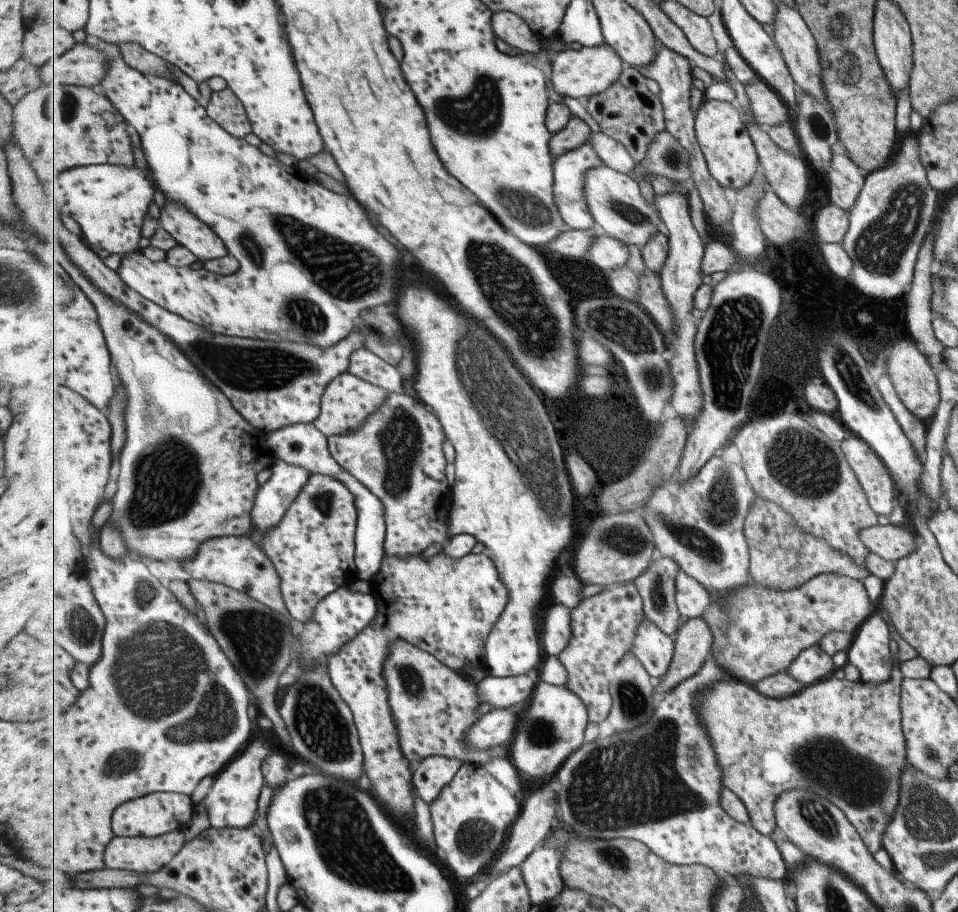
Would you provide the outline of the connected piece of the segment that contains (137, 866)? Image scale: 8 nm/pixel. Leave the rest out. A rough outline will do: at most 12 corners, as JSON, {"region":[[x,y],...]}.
{"region":[[181,829],[158,837],[116,836],[105,866],[158,872],[183,846]]}

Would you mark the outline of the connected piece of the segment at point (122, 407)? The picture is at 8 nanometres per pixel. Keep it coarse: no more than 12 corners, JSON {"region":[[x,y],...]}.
{"region":[[117,380],[108,418],[112,454],[119,459],[127,444],[127,388]]}

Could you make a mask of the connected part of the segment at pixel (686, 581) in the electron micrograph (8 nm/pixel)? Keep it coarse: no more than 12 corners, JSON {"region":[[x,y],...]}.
{"region":[[685,571],[678,574],[679,610],[688,619],[711,606],[707,587]]}

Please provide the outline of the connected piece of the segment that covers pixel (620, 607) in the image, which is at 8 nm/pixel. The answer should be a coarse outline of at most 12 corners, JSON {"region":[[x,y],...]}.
{"region":[[637,584],[571,610],[559,660],[590,722],[613,708],[611,680],[647,618]]}

